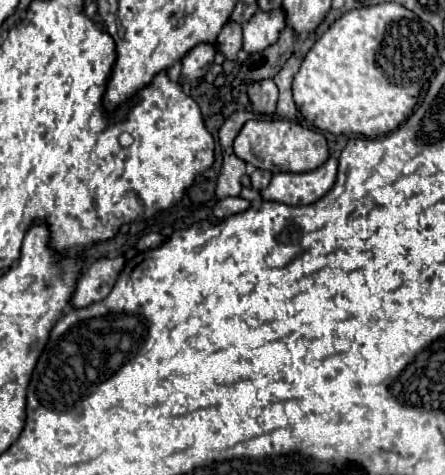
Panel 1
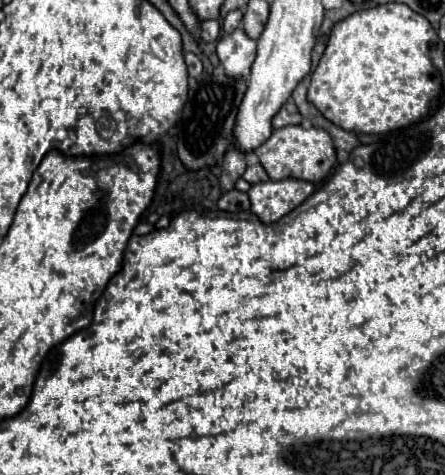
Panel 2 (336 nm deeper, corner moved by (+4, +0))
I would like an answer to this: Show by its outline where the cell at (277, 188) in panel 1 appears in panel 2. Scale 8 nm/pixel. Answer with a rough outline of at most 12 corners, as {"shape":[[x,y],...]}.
{"shape":[[285,178],[253,184],[251,212],[273,224],[315,186]]}

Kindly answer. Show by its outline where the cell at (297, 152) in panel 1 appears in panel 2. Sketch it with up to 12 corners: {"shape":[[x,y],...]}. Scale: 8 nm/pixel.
{"shape":[[315,126],[273,130],[255,150],[271,180],[323,184],[337,162]]}

